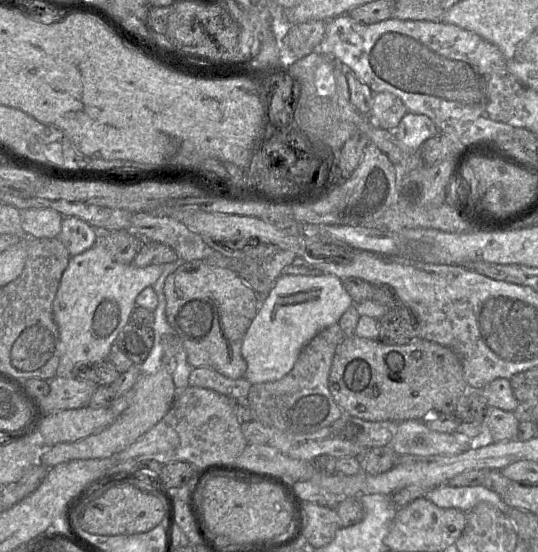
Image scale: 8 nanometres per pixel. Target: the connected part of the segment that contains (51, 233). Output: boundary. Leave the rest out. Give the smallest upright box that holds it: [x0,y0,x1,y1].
[20,208,63,238]

